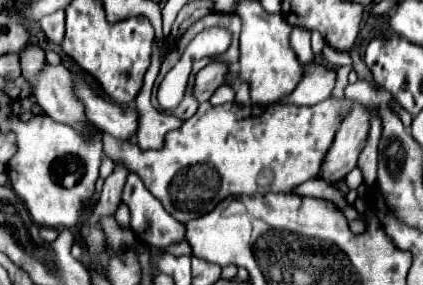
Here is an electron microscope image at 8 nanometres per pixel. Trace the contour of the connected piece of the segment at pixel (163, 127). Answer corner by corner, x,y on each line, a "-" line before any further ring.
158,51
152,57
150,71
144,77
144,85
136,97
136,107
140,111
140,129
136,135
136,143
142,149
160,149
164,145
164,135
172,129
178,129
184,121
174,115
160,115
150,103
150,87
154,85
154,79
160,71
160,57

